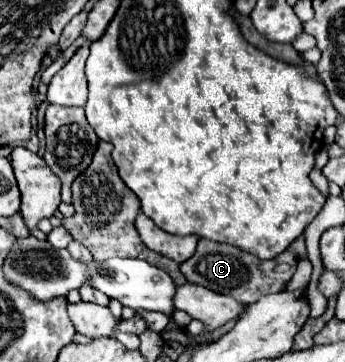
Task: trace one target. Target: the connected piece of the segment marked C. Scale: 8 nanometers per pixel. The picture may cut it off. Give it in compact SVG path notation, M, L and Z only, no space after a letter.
M305 235L297 237L289 249L285 249L279 257L261 261L257 265L245 265L245 251L231 247L231 245L221 245L217 241L201 239L197 245L197 251L193 257L189 257L185 263L181 263L181 271L187 277L187 281L203 285L215 293L229 295L237 299L243 305L255 303L259 297L269 295L269 293L279 293L285 289L285 283L293 277L295 267L301 259L307 259L307 249L305 249Z

